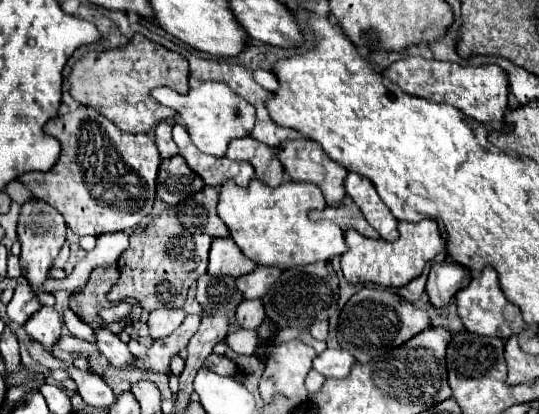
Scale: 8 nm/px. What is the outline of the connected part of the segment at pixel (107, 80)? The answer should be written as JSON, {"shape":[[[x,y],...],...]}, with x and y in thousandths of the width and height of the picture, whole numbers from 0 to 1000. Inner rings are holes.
{"shape":[[[247,85],[247,94],[221,118],[187,123],[187,128],[158,128],[154,143],[139,147],[135,171],[128,181],[132,196],[132,234],[150,254],[173,258],[206,287],[232,321],[273,321],[284,302],[310,283],[325,283],[321,263],[295,254],[276,229],[280,215],[310,205],[328,225],[347,225],[351,152],[340,133],[306,118],[276,99],[265,85]]]}

